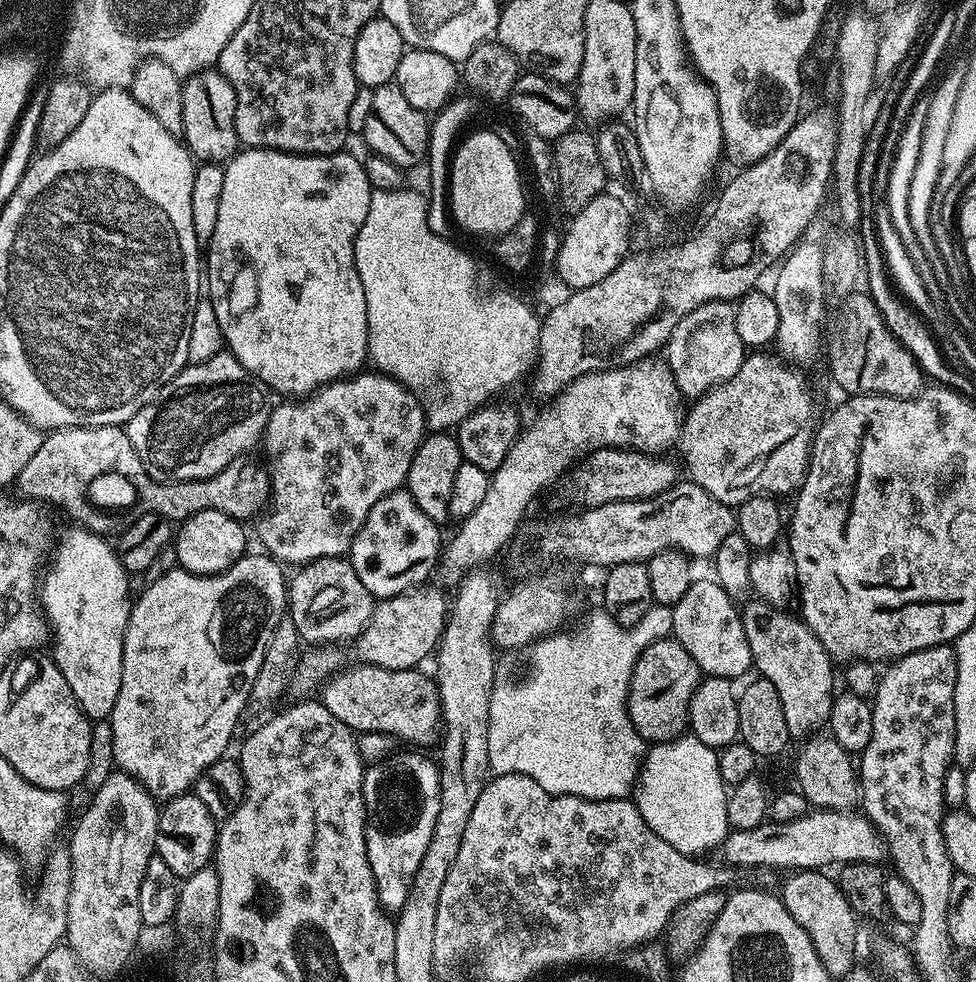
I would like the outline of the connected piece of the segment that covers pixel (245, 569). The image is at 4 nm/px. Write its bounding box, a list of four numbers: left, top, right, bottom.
[110,554,286,802]

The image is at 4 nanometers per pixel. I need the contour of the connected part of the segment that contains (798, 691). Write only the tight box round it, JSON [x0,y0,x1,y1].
[740,598,834,742]

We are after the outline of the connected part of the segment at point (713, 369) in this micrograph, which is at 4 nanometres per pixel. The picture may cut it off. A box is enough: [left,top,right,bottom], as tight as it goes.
[666,302,746,398]

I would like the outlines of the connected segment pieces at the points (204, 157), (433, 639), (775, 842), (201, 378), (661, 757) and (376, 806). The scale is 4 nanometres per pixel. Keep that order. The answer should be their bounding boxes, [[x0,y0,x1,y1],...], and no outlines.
[[182,70,241,165],[354,590,446,670],[722,809,884,870],[126,350,274,480],[630,734,729,856],[362,750,440,913]]

